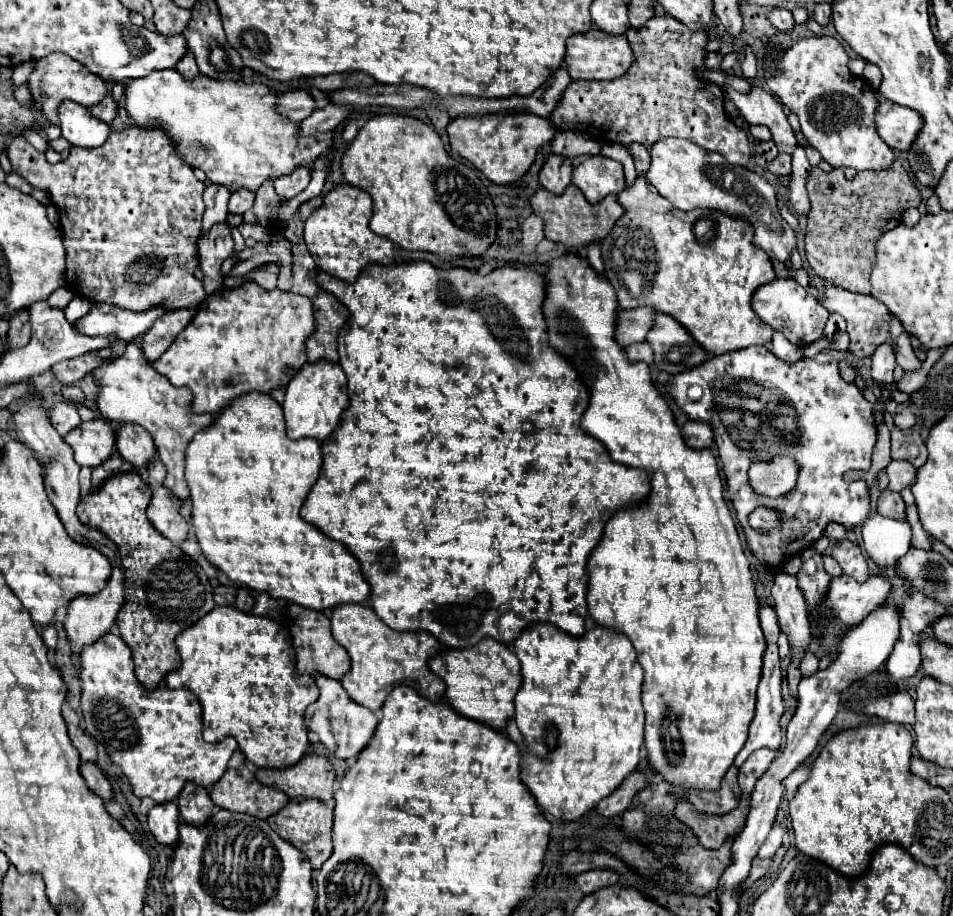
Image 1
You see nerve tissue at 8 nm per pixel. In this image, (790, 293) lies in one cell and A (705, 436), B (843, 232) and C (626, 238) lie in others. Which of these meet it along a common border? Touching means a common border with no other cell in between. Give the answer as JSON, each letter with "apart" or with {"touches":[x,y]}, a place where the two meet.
{"A":"apart","B":"apart","C":{"touches":[755,311]}}

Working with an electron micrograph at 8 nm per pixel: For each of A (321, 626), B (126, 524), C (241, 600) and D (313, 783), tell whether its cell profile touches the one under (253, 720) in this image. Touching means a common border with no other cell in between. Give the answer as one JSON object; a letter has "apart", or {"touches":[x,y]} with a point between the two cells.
{"A":{"touches":[295,656]},"B":{"touches":[181,633]},"C":{"touches":[239,609]},"D":{"touches":[283,767]}}

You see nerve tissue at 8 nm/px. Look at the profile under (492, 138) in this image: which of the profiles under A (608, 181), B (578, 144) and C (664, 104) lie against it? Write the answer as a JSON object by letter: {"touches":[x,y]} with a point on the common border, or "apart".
{"A":"apart","B":{"touches":[552,138]},"C":{"touches":[553,124]}}

